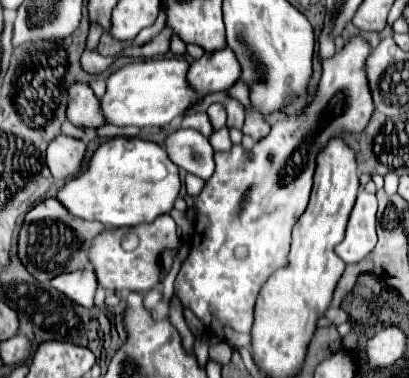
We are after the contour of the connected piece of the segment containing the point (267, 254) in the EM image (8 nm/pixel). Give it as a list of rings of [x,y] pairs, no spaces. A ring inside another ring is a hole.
[[[351,38],[345,48],[333,56],[333,60],[323,62],[323,76],[317,94],[297,116],[285,116],[283,120],[273,124],[269,136],[261,142],[255,142],[251,152],[243,152],[241,146],[233,146],[229,152],[215,152],[215,174],[205,182],[199,198],[195,200],[185,196],[189,208],[197,208],[197,222],[191,252],[175,280],[175,294],[179,296],[183,306],[195,312],[209,334],[223,338],[221,328],[225,324],[229,324],[237,332],[251,330],[253,306],[259,288],[277,268],[287,264],[291,228],[307,208],[317,166],[317,152],[325,148],[325,144],[329,144],[333,136],[357,134],[365,130],[365,124],[369,124],[373,116],[373,100],[365,78],[365,60],[369,52],[371,48],[363,38]]]

